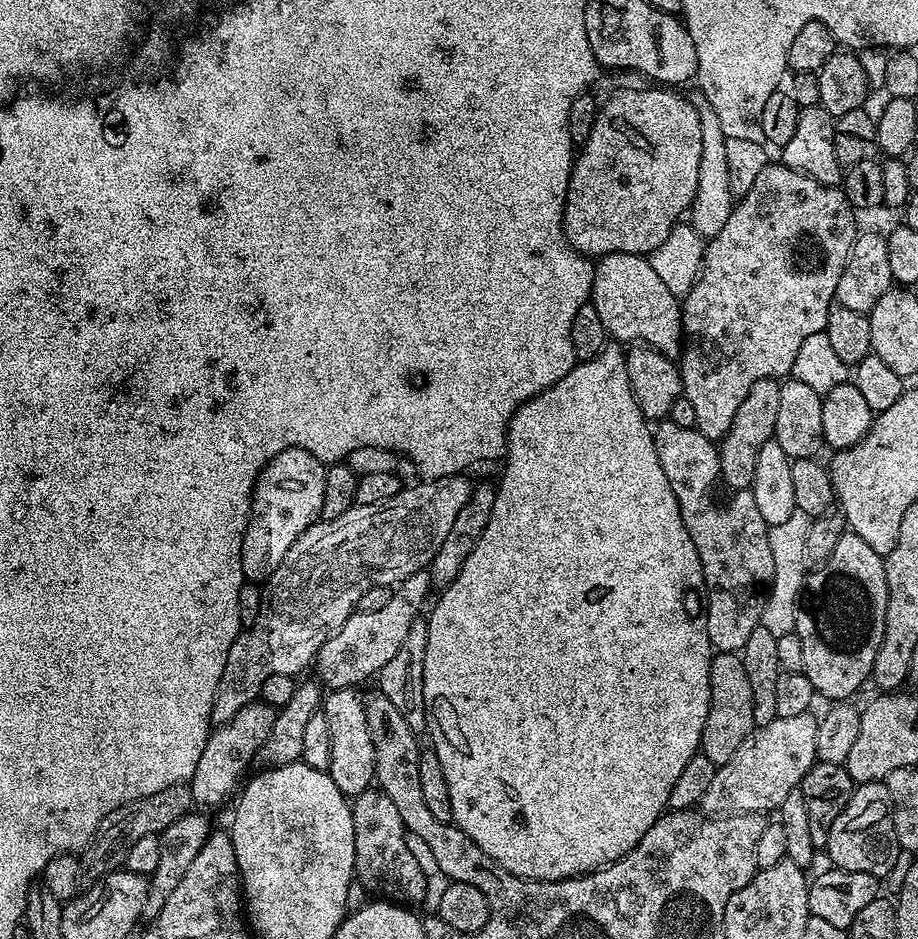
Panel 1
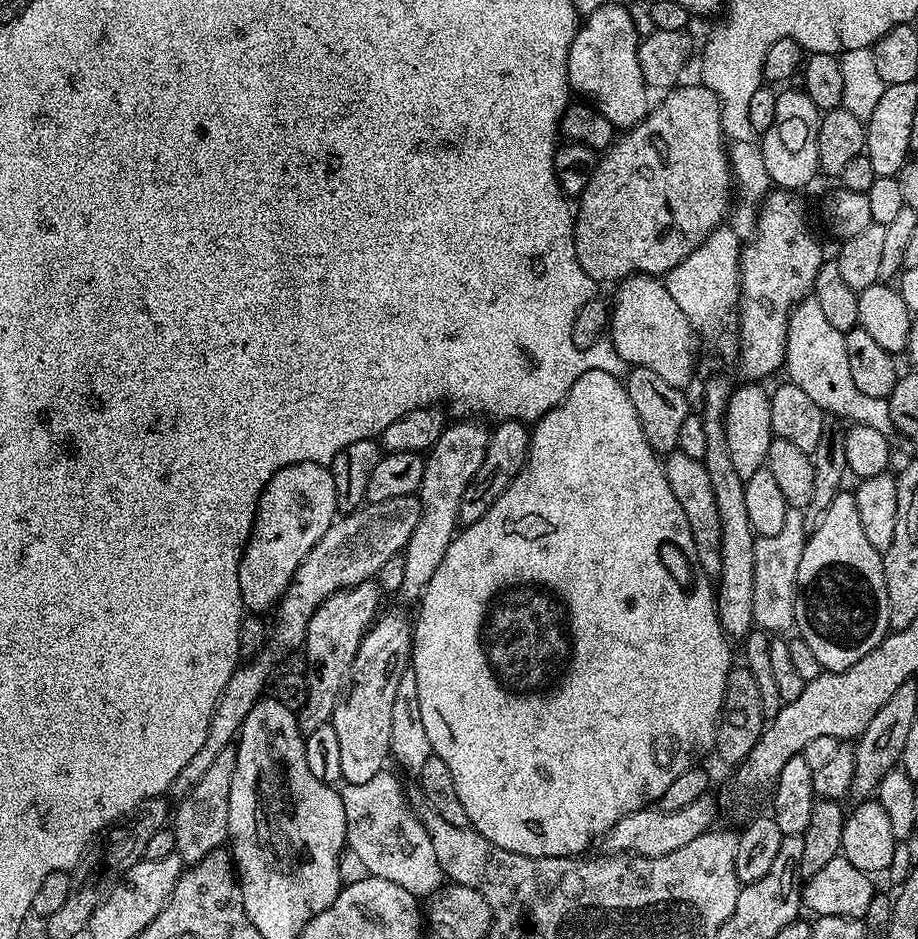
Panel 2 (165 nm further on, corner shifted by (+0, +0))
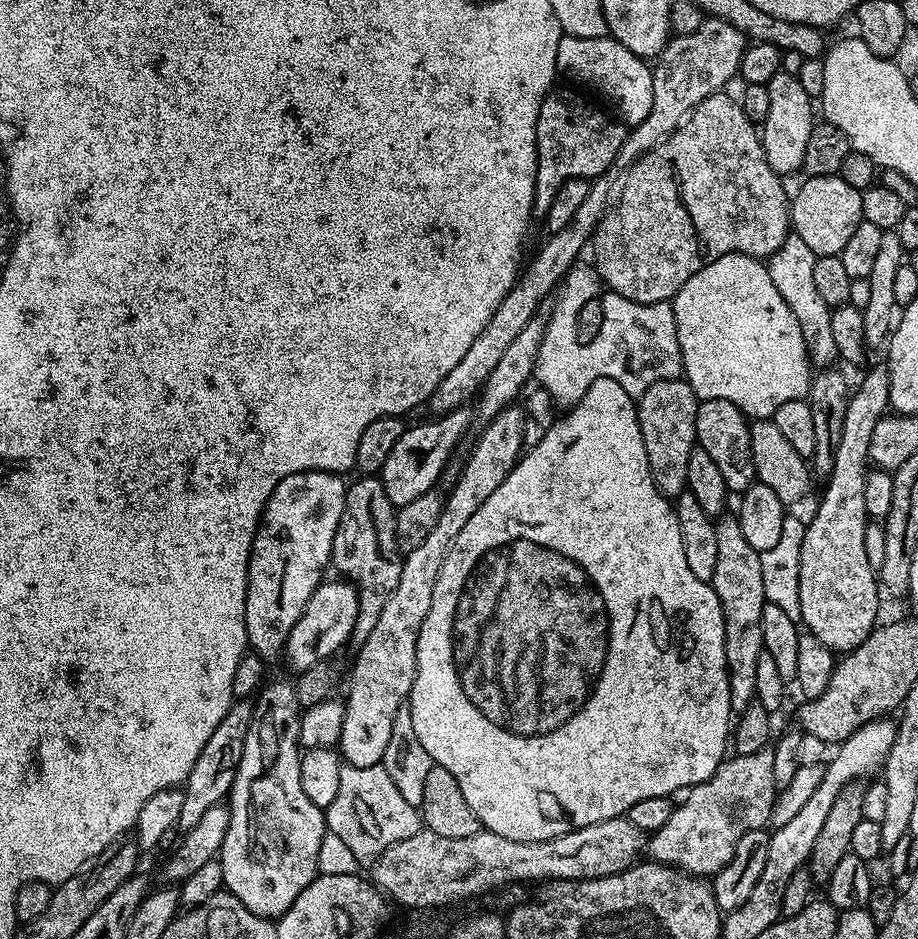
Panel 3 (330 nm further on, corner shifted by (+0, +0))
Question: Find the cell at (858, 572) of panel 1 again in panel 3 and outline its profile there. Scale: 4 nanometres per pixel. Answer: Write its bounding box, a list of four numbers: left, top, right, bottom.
[798,367,890,654]

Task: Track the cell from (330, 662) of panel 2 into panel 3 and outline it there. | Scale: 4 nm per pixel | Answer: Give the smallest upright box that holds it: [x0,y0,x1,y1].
[331,476,404,646]

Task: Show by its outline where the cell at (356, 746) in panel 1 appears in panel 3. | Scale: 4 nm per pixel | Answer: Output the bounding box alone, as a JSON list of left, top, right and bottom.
[338,407,524,766]

